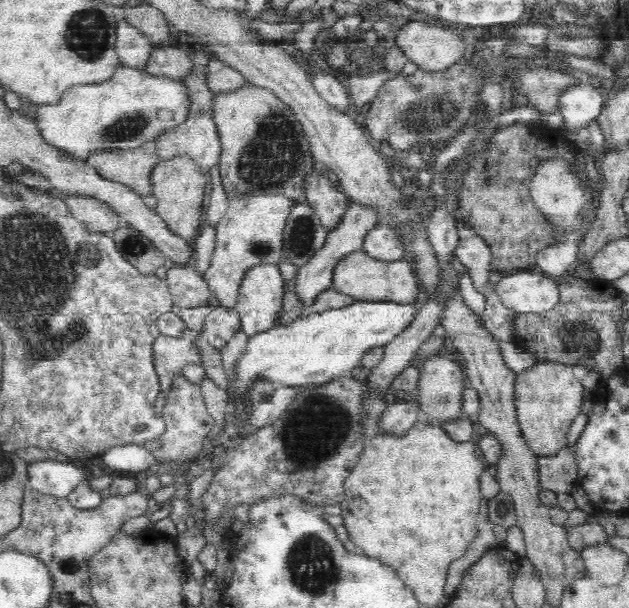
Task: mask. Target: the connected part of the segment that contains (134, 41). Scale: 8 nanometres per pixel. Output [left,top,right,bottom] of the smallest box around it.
[115,16,154,69]

